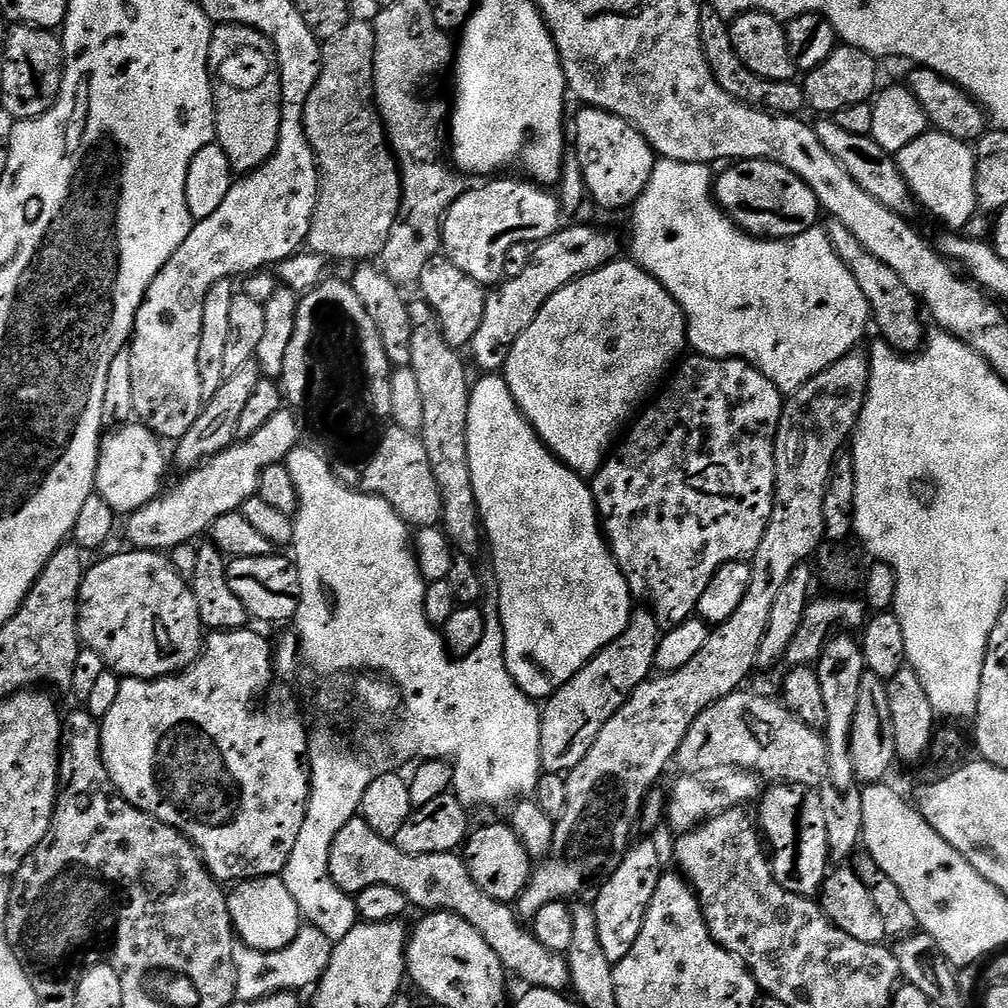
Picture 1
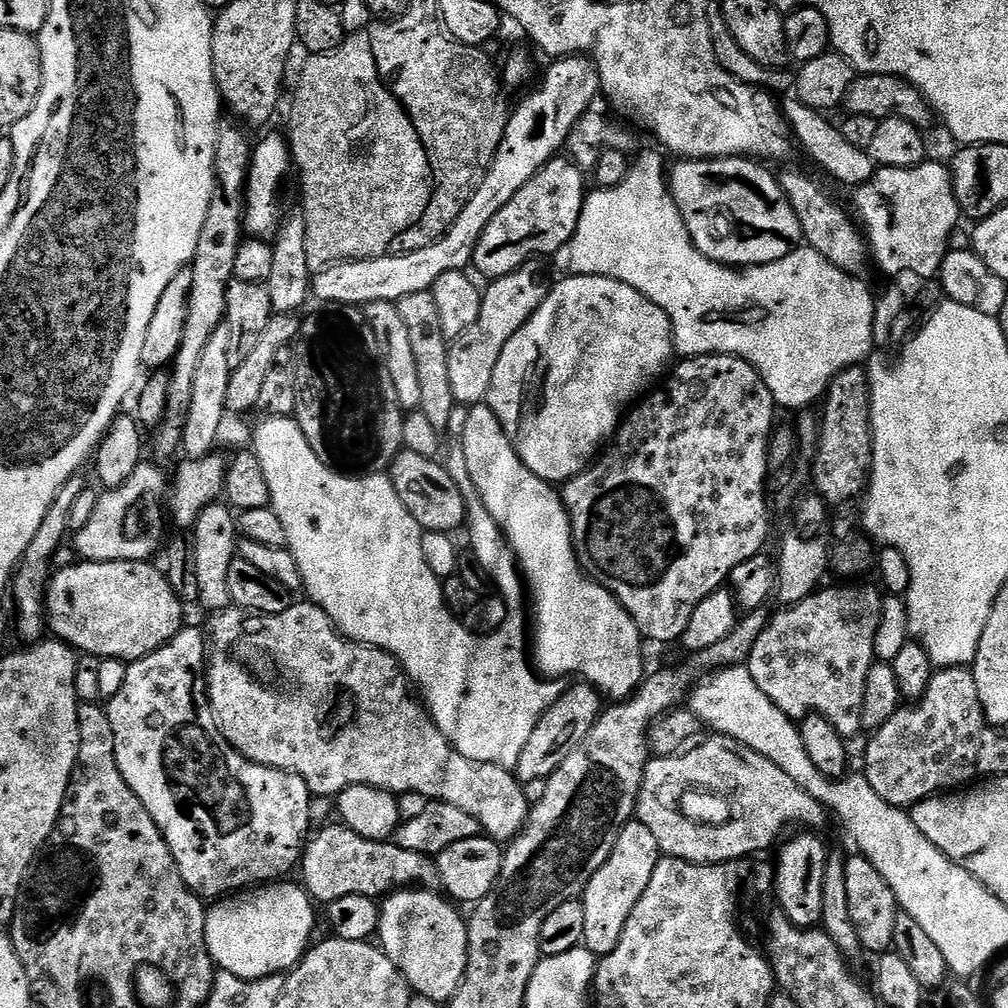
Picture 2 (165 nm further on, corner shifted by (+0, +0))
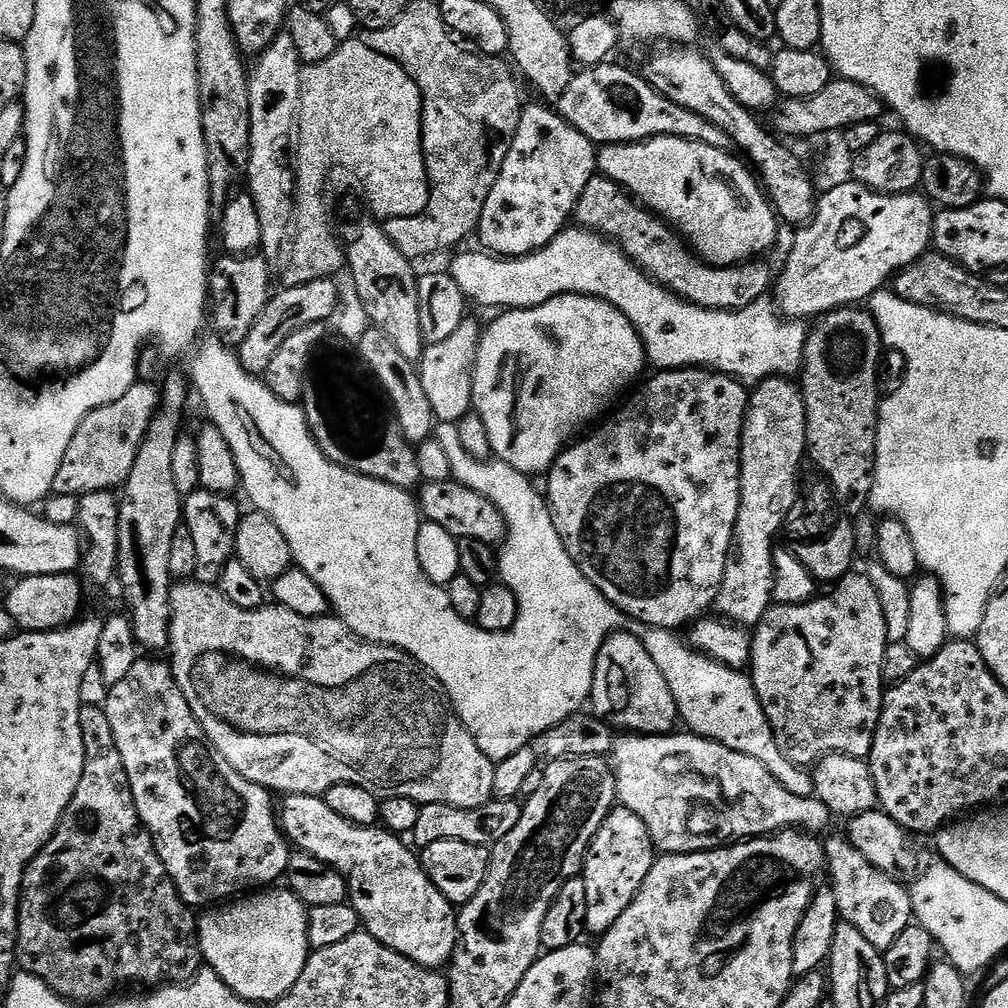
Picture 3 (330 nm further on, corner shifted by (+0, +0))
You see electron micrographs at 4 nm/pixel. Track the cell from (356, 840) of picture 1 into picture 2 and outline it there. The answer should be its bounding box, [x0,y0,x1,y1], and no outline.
[298,822,440,906]

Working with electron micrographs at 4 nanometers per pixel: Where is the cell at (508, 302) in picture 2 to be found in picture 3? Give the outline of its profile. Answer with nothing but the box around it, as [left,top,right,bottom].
[418,318,481,424]

